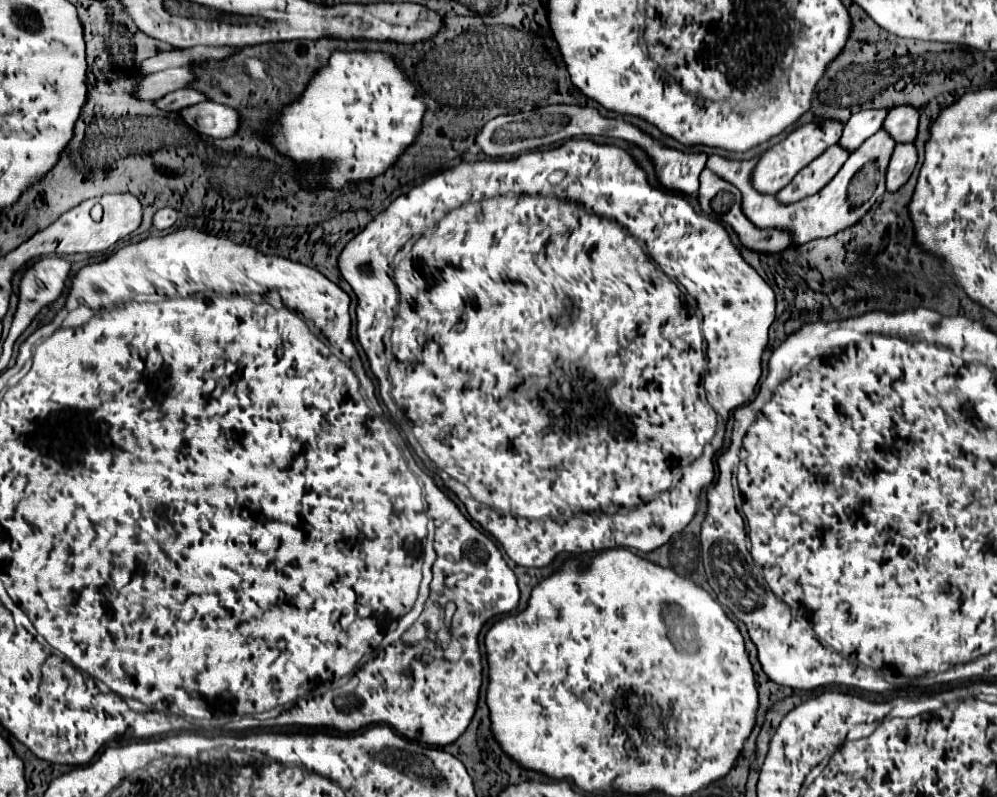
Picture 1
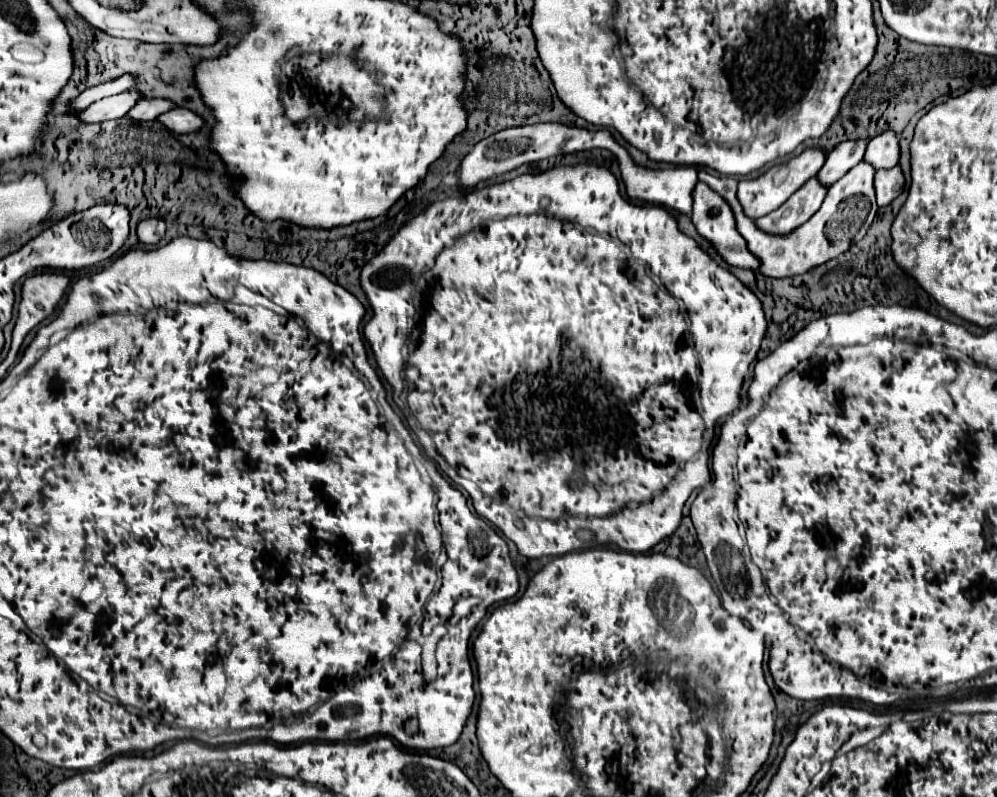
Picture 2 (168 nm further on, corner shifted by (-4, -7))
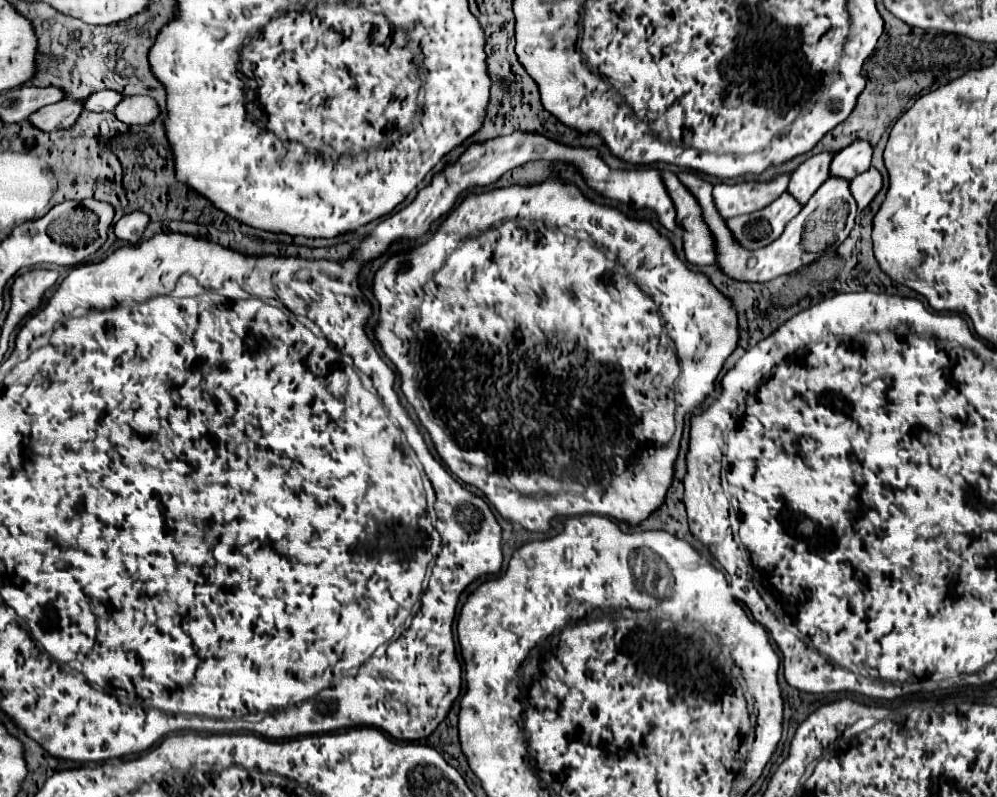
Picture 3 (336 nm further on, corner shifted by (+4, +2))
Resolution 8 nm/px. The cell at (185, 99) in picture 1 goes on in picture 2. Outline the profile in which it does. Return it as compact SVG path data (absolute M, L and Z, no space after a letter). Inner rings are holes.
M141 98L129 112L127 112L127 118L131 120L137 120L137 122L147 122L147 120L155 120L157 114L163 114L167 110L173 108L173 102L165 102L163 98L153 98L153 100L147 100L147 98Z

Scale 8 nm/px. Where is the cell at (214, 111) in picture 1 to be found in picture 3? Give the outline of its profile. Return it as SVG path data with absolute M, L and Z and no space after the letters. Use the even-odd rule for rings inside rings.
M125 97L117 109L115 115L119 121L129 125L147 125L153 123L159 117L159 105L151 97Z

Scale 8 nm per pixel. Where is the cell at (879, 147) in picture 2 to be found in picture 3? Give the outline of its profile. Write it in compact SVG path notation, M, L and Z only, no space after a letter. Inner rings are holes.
M857 139L835 155L831 163L831 175L845 177L851 181L853 177L871 167L871 157L873 157L873 147L869 147L869 141Z

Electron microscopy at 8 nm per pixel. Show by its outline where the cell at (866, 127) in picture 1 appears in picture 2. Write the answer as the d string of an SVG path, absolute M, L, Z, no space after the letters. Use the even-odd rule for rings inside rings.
M845 140L837 144L823 164L823 168L817 174L817 180L821 186L833 186L839 178L843 178L853 166L857 166L863 160L867 140Z

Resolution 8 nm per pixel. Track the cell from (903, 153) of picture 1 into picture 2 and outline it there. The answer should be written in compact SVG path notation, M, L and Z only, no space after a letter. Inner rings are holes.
M895 166L893 170L879 170L875 172L875 180L873 180L873 186L875 186L875 196L877 196L877 204L879 206L887 206L891 204L901 192L903 192L903 174L901 174L901 168Z

